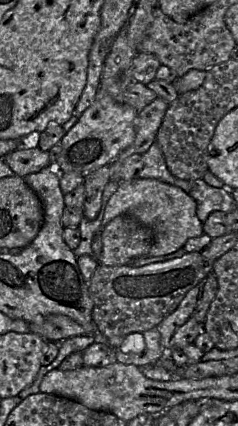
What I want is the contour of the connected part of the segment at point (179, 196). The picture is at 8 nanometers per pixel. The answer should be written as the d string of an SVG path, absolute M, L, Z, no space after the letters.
M154 178L120 181L118 189L105 207L101 230L118 215L129 215L153 232L152 246L144 257L156 257L175 252L185 242L204 233L203 222L196 214L196 201L181 188Z

